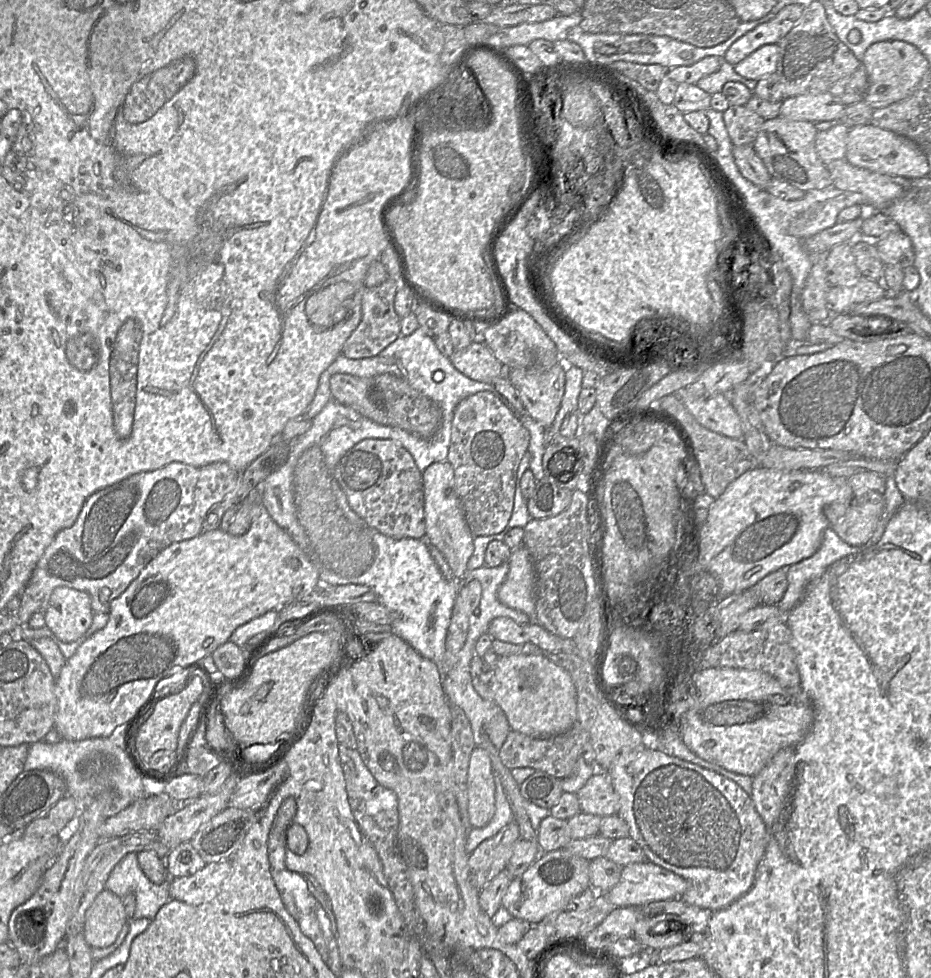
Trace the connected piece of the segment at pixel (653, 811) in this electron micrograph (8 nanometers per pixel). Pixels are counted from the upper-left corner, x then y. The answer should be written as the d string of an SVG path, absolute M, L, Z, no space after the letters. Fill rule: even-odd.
M650 746L623 750L605 771L619 796L617 815L629 825L629 837L642 847L648 861L687 881L688 888L681 897L686 905L716 912L750 890L769 834L752 798L737 783Z

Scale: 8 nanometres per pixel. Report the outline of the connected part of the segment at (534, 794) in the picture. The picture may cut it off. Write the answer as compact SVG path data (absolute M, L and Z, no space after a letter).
M536 770L520 785L520 791L526 800L542 808L551 809L563 794L561 780L546 772Z

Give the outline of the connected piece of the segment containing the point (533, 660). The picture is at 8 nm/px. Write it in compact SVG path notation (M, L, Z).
M546 655L500 657L495 672L494 701L505 713L511 730L533 738L550 738L568 731L577 719L577 692L567 670Z

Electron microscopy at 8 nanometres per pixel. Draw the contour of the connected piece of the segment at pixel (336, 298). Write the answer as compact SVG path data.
M339 281L311 295L306 302L306 314L309 321L319 330L328 330L335 325L340 316L343 302L350 300L356 287L349 282Z

